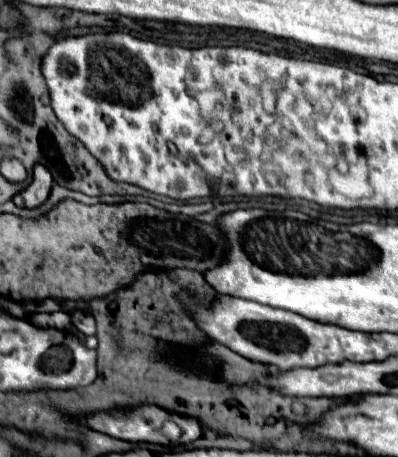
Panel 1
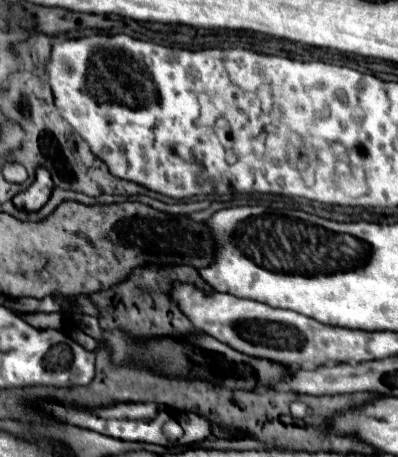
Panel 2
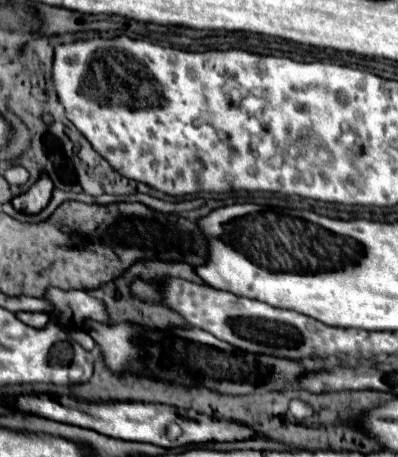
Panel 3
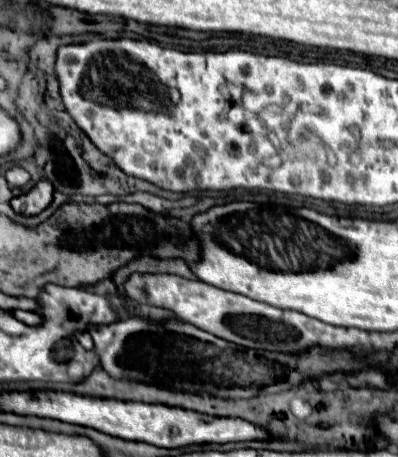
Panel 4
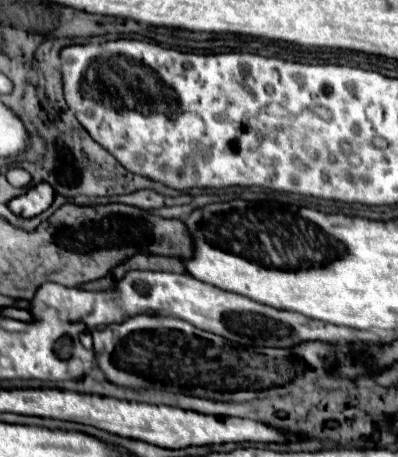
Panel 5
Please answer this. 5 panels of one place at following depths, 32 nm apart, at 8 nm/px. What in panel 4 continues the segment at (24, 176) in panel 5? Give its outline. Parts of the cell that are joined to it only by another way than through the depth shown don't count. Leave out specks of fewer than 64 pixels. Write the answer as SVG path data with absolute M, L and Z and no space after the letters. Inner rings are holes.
M14 166L14 168L10 168L10 170L6 172L6 180L8 180L12 186L24 186L24 184L28 184L30 174L28 174L24 168Z

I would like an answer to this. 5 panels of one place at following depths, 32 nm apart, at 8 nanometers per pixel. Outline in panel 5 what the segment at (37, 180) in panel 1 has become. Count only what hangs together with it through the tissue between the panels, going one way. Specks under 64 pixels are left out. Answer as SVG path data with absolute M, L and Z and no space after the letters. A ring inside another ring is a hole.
M36 184L24 196L16 196L8 202L8 208L22 218L34 218L50 208L54 200L54 190L50 184Z

